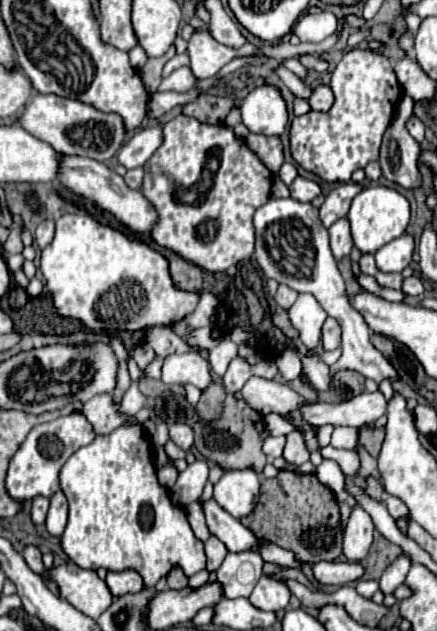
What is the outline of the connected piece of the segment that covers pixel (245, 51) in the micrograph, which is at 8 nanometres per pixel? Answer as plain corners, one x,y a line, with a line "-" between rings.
195,32
189,40
189,58
191,58
191,70
193,74
201,78
211,78
215,76
227,62
233,58
242,56
252,56
258,47
247,42
240,50
229,48
219,44
209,32

